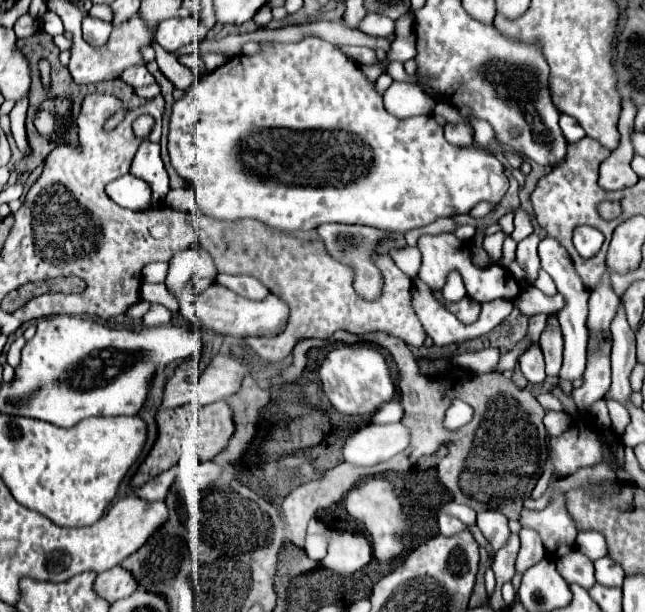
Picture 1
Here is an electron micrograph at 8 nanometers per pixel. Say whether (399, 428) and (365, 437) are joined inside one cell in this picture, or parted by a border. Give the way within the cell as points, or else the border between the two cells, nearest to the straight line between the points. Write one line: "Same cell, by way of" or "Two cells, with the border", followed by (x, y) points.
Same cell, by way of (382, 436)

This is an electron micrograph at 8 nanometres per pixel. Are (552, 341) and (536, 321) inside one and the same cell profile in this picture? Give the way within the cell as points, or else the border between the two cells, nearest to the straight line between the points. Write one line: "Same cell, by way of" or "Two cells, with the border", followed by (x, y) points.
Two cells, with the border (538, 342), (541, 333), (544, 330), (546, 330), (548, 320), (551, 318), (551, 316)

